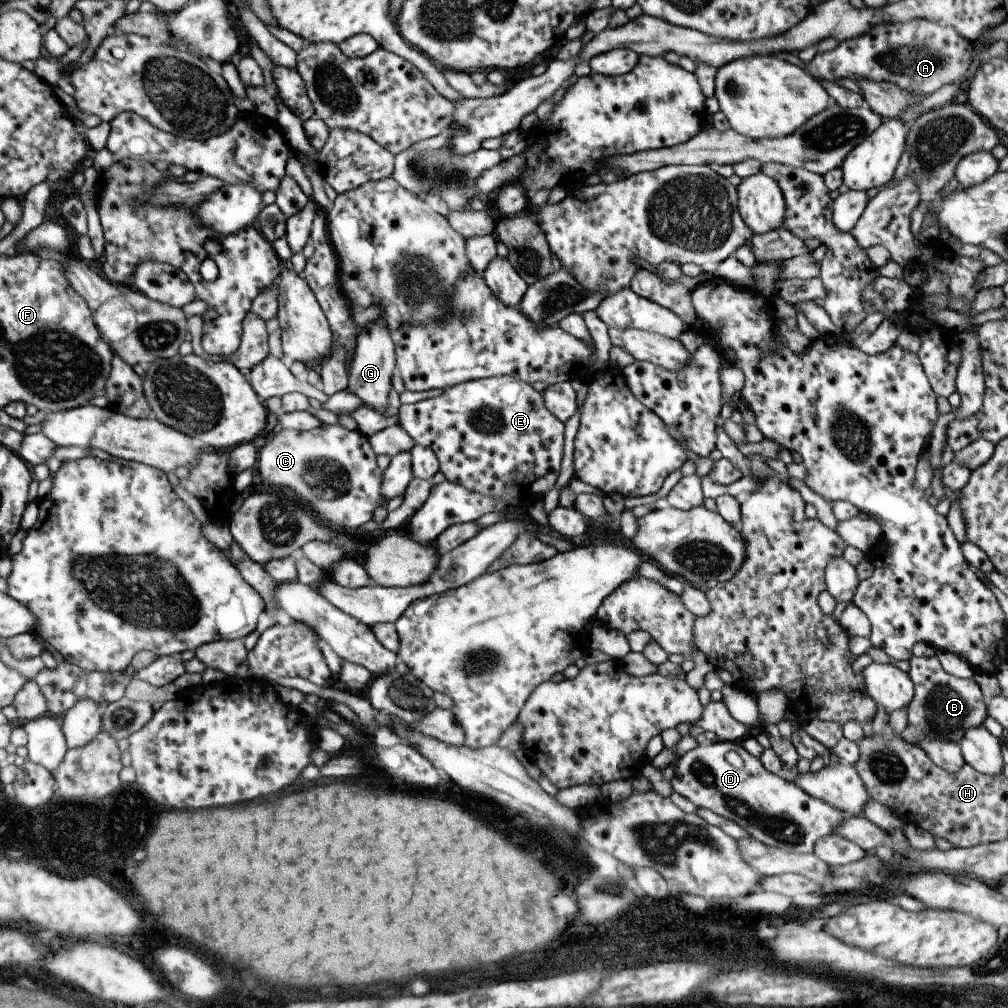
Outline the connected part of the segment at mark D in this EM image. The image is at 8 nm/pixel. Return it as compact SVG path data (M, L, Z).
M717 740L712 746L698 745L678 760L670 782L674 792L684 796L697 807L711 810L724 818L733 820L746 828L753 839L759 840L770 848L779 848L793 855L813 853L816 842L828 836L832 830L836 830L836 826L844 822L846 817L844 812L836 810L834 806L812 798L794 782L786 782L780 776L766 770L760 759L748 754L739 742Z

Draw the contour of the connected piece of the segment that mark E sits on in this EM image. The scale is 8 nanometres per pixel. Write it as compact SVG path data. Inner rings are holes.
M500 375L461 382L446 389L439 397L401 404L399 415L399 425L412 436L415 444L434 451L439 460L439 471L447 480L470 492L512 501L527 496L543 498L556 484L564 454L564 423L546 408L542 392L534 390L524 380Z

